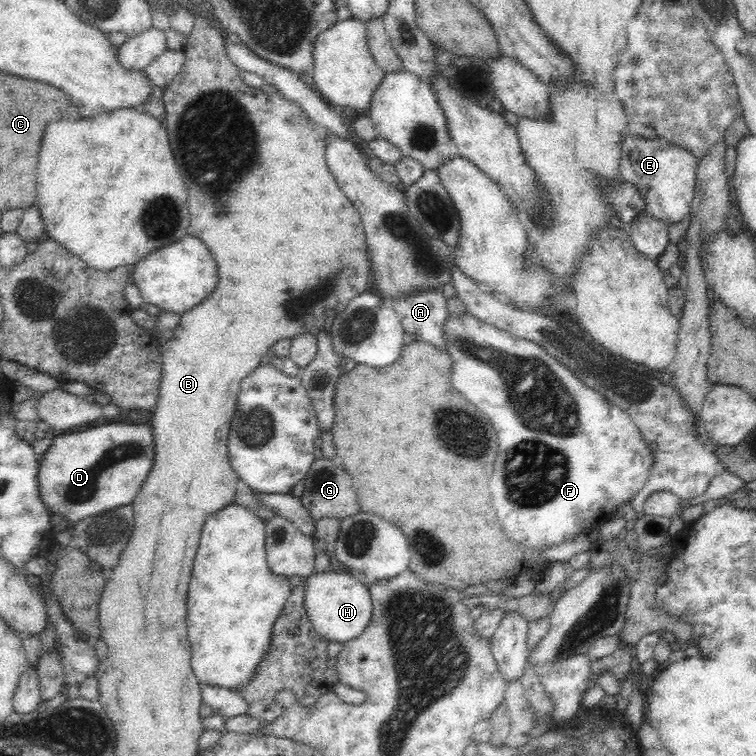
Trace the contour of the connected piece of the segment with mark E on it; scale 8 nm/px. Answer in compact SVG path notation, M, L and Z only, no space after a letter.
M624 132L620 169L623 182L633 186L644 199L648 214L667 225L688 219L697 180L697 160L689 150L673 146L663 138L644 139Z

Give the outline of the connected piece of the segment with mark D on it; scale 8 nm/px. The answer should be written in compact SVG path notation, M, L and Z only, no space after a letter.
M149 423L106 424L58 436L44 452L37 466L36 480L39 497L51 515L62 516L70 526L88 516L130 504L152 468L154 453L155 446Z

